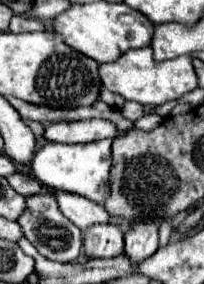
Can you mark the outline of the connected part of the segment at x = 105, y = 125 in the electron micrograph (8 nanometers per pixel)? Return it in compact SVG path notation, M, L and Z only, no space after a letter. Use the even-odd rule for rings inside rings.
M81 120L81 122L53 122L45 128L43 136L51 142L61 144L77 144L77 142L93 142L101 138L113 138L117 128L111 122L103 120Z

